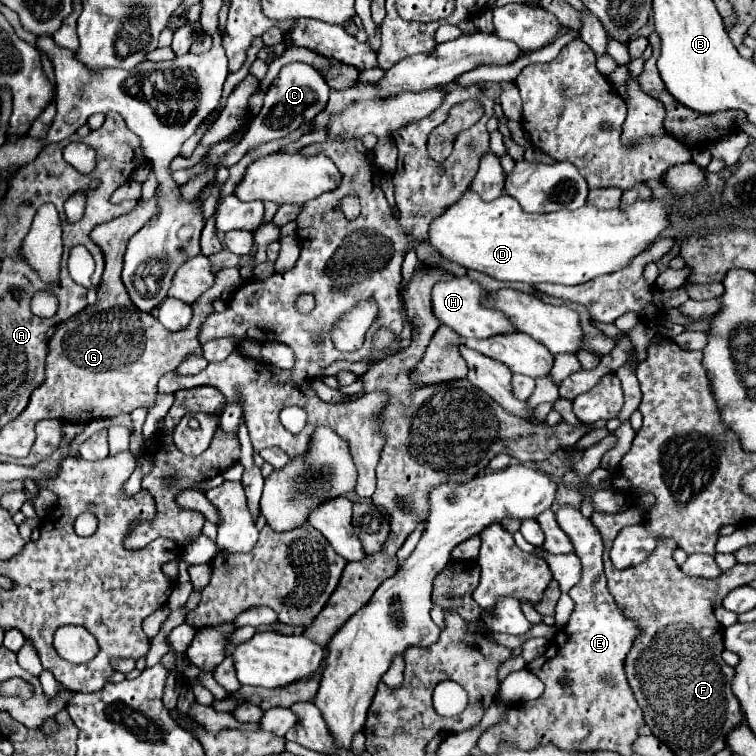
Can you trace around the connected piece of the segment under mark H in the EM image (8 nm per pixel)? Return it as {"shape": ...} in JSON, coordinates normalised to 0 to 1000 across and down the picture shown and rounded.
{"shape":[[[603,366],[598,372],[579,372],[571,380],[571,414],[585,430],[593,430],[611,448],[619,448],[619,446],[640,448],[640,446],[651,446],[659,440],[677,440],[680,433],[661,411],[638,406],[635,398],[640,390],[643,385],[619,366]]]}

